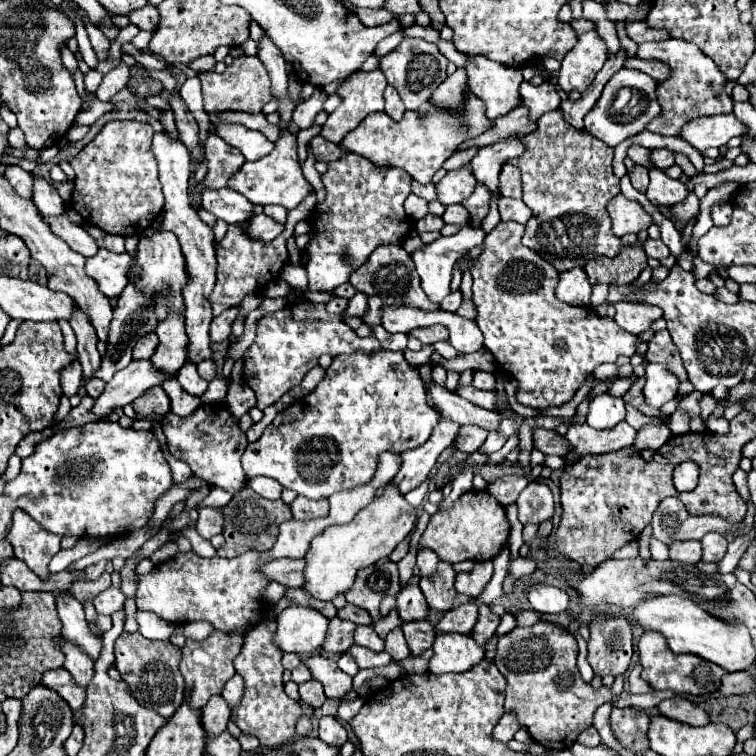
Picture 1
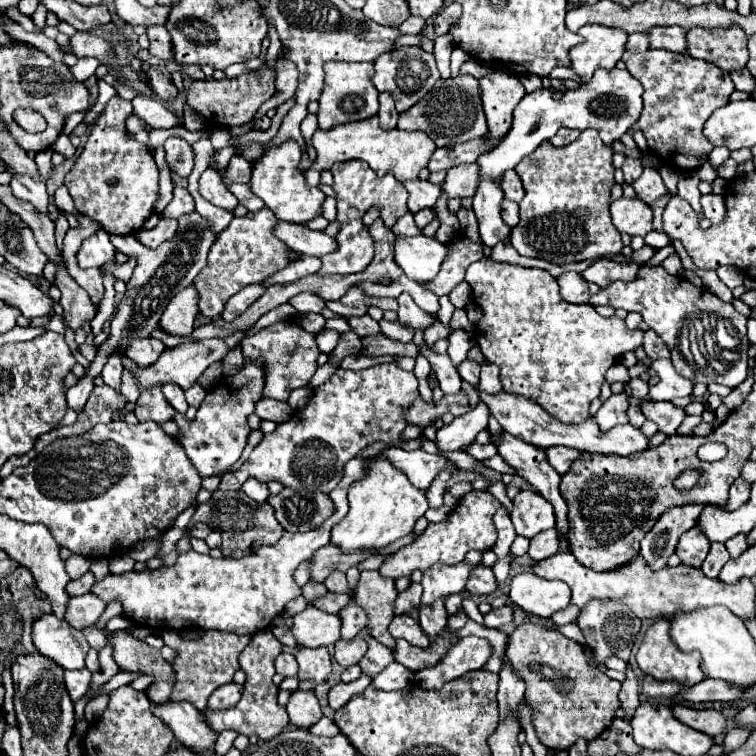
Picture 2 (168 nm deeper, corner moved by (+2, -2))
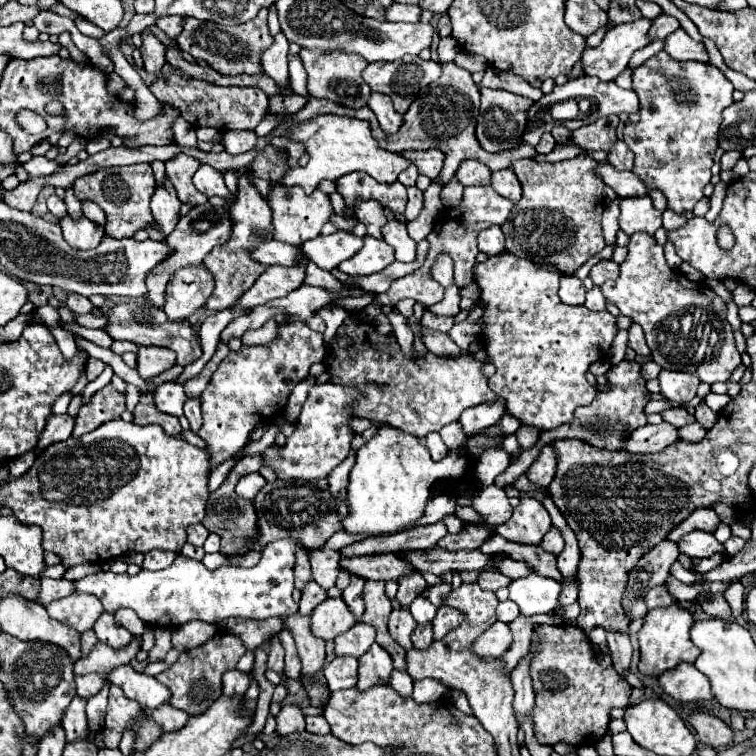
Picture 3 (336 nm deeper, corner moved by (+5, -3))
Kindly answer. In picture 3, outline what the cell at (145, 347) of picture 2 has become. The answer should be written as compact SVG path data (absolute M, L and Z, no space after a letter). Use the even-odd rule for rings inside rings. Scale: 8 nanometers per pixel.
M138 345L138 373L142 379L150 379L166 369L170 369L176 359L174 359L174 351L170 349L162 349L162 347L146 347L146 345Z

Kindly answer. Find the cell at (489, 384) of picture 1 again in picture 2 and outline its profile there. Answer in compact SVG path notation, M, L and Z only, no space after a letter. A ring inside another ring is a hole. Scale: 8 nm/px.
M463 360L459 366L457 366L457 372L459 376L469 382L469 384L477 384L479 382L479 364L473 362L473 360Z

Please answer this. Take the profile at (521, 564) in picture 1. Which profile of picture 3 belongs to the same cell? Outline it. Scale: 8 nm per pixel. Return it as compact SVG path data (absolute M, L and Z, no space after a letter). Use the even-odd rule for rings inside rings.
M552 527L552 529L544 535L544 539L542 539L540 547L542 547L544 551L548 551L548 553L558 555L558 553L564 549L564 539L562 539L562 535L558 533L558 529L554 529L554 527Z

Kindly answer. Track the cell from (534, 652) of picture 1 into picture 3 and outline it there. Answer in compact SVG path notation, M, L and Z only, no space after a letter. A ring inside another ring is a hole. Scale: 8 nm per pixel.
M536 625L536 635L540 637L536 655L530 661L530 677L536 693L536 709L534 709L534 731L536 739L542 745L556 745L560 741L568 745L594 745L600 741L610 723L610 711L614 707L626 707L632 687L614 673L614 667L602 669L592 653L592 645L588 637L576 625Z

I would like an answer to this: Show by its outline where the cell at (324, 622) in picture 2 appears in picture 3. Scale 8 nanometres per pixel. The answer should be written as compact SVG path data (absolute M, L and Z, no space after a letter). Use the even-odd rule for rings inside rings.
M338 597L338 599L326 599L322 605L318 605L310 615L310 623L312 633L316 637L332 641L334 637L346 633L346 629L350 629L356 621L350 609L346 609L342 597Z

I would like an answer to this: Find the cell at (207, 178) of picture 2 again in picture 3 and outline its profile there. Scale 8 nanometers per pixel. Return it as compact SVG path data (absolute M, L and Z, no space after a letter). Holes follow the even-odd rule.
M200 165L200 169L194 173L194 185L200 193L204 193L208 199L210 197L222 197L228 199L230 191L224 185L224 177L222 173L218 173L214 167L210 165Z

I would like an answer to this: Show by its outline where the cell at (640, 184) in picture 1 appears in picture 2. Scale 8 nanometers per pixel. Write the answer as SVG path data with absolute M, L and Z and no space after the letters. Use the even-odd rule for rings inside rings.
M625 158L625 164L623 164L623 174L625 174L625 182L627 184L631 184L631 182L635 182L639 176L641 176L641 172L643 172L643 166L641 166L641 160L637 160L637 158Z

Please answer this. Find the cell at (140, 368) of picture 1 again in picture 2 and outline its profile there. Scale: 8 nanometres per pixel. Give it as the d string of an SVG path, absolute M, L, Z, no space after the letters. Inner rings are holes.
M235 332L233 336L227 336L227 338L213 338L213 340L187 342L187 344L177 346L177 348L165 350L165 352L159 356L159 360L157 360L153 366L149 366L149 368L139 368L133 360L129 360L129 358L125 356L125 358L123 358L123 366L129 368L129 370L133 370L133 372L137 374L137 378L139 378L139 388L141 388L141 390L145 390L145 388L149 388L149 386L155 386L155 384L167 384L167 382L177 384L177 386L181 386L183 390L187 390L187 388L191 388L191 386L197 382L197 378L199 378L213 362L221 362L221 360L225 358L225 354L227 354L229 350L233 350L245 336L247 336L247 332Z

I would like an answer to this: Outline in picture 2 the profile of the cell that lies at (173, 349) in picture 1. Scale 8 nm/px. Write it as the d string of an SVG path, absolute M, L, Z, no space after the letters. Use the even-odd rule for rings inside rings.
M191 284L187 288L183 288L165 308L159 326L165 332L177 334L177 336L189 336L193 332L195 326L195 318L199 314L199 292L197 288Z

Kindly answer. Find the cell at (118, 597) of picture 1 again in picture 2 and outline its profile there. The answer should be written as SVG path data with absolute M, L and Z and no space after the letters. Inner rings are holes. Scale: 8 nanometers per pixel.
M91 592L77 596L77 598L69 598L69 608L65 610L65 620L73 628L83 630L97 622L97 618L103 614L105 606L107 604Z

